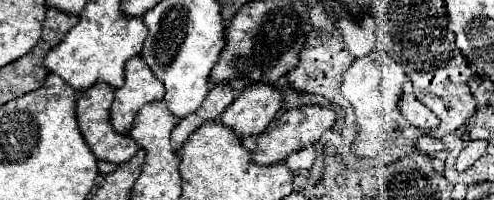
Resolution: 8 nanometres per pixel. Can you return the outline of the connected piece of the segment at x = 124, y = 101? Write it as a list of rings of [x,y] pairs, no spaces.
[[[134,57],[126,63],[126,81],[120,89],[114,91],[114,103],[110,107],[110,123],[120,135],[126,135],[132,127],[138,111],[154,101],[164,97],[164,85],[158,81],[150,67],[140,57]]]

